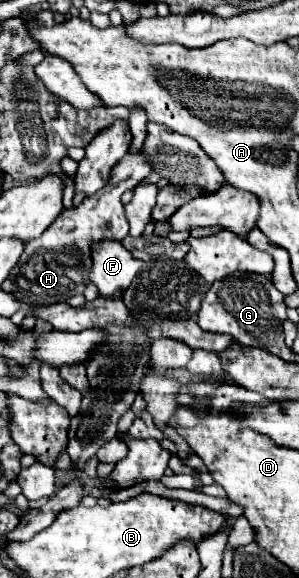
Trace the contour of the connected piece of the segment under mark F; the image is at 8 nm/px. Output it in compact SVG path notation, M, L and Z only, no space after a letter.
M102 240L92 246L90 280L98 286L102 298L124 292L138 274L142 260L134 258L120 242Z

